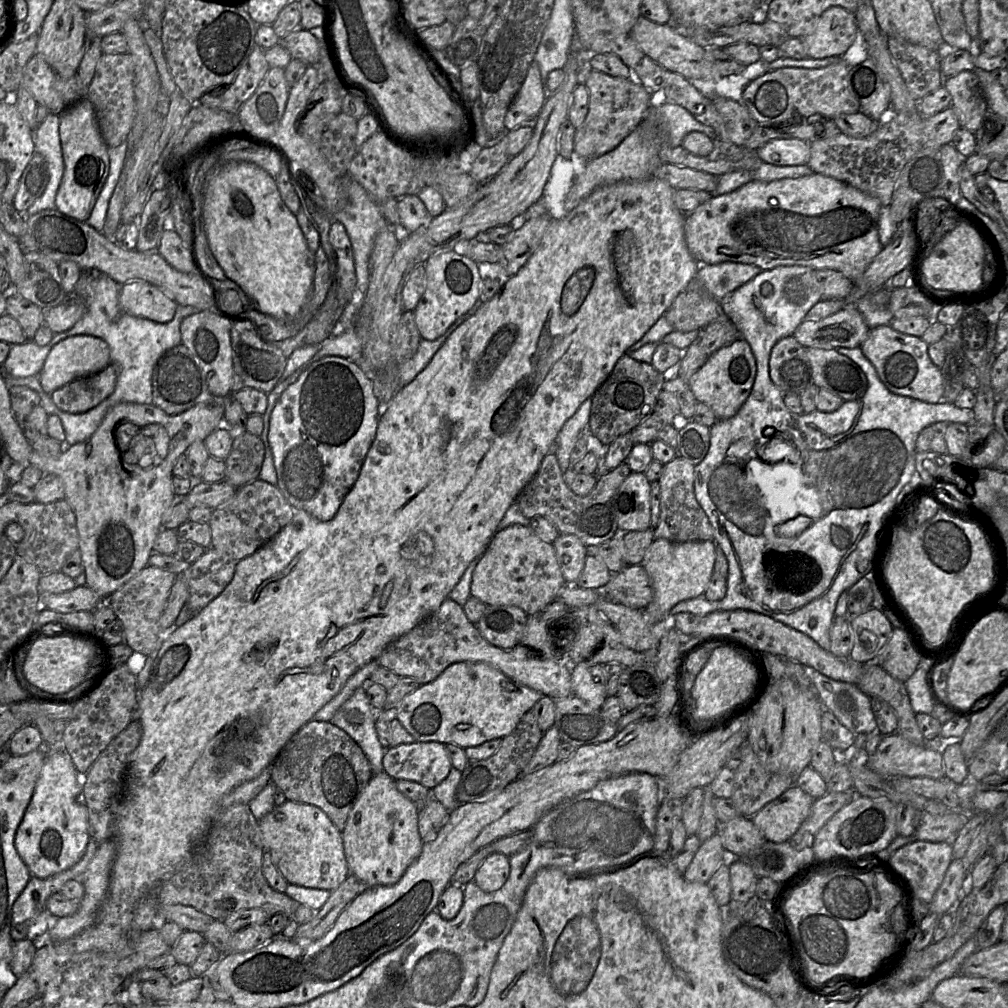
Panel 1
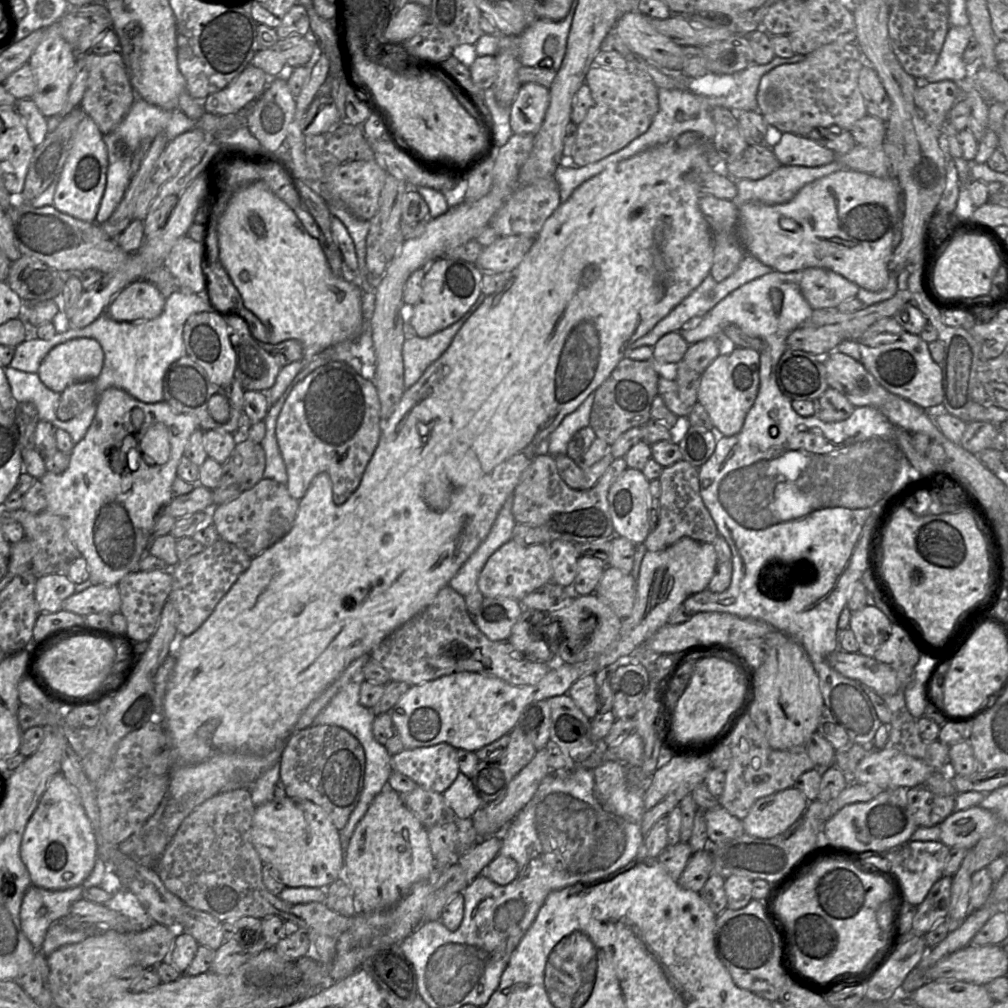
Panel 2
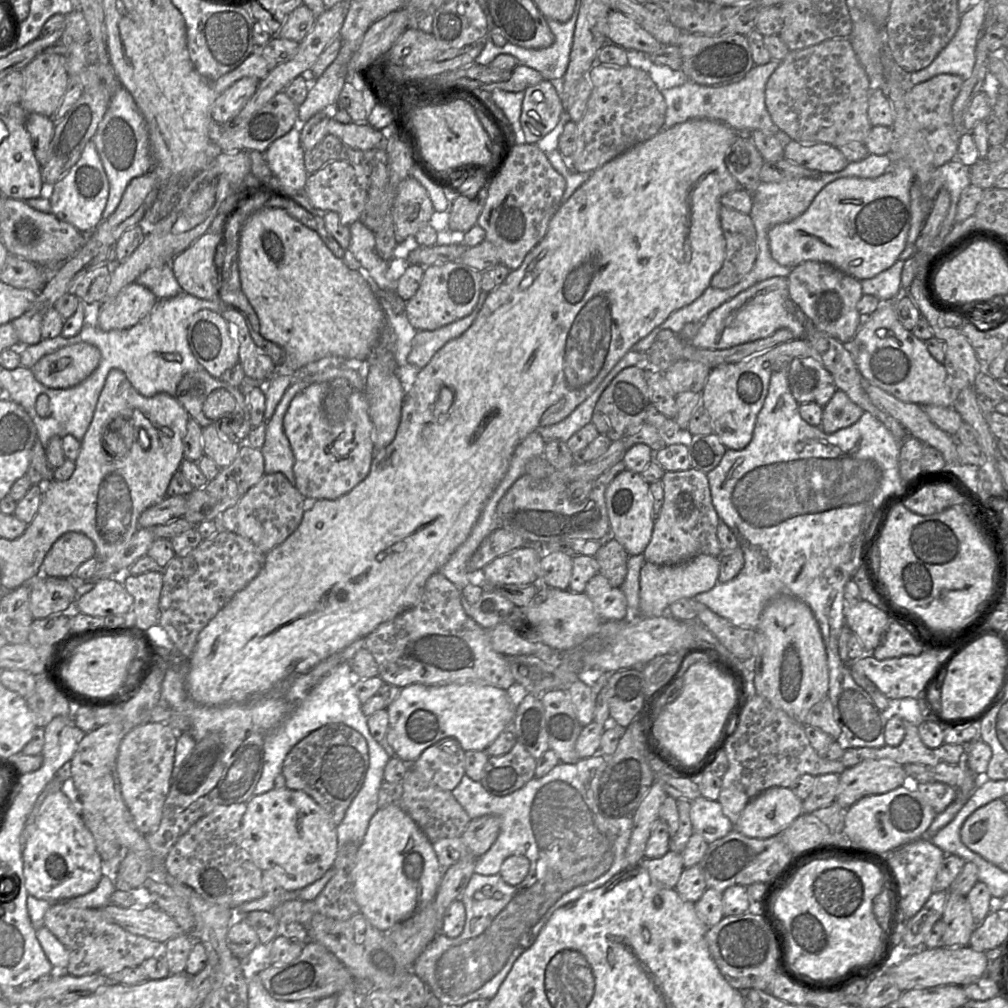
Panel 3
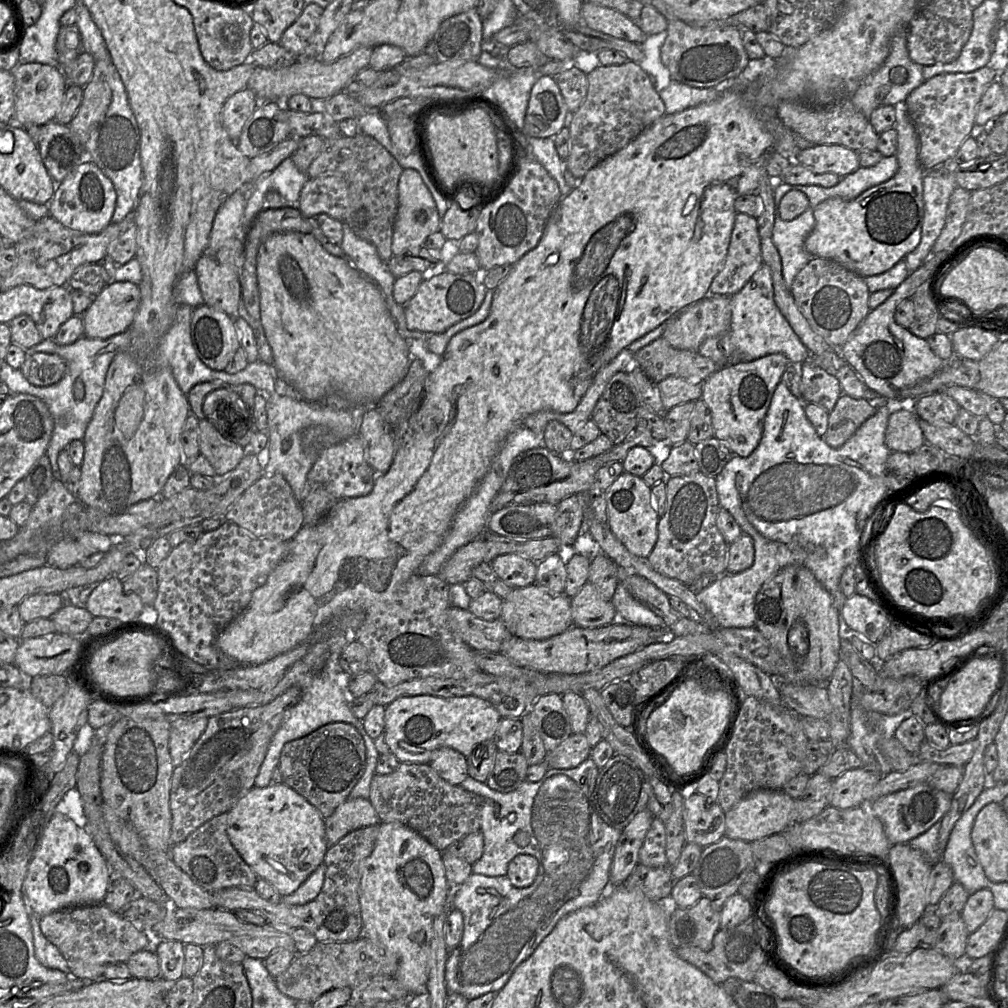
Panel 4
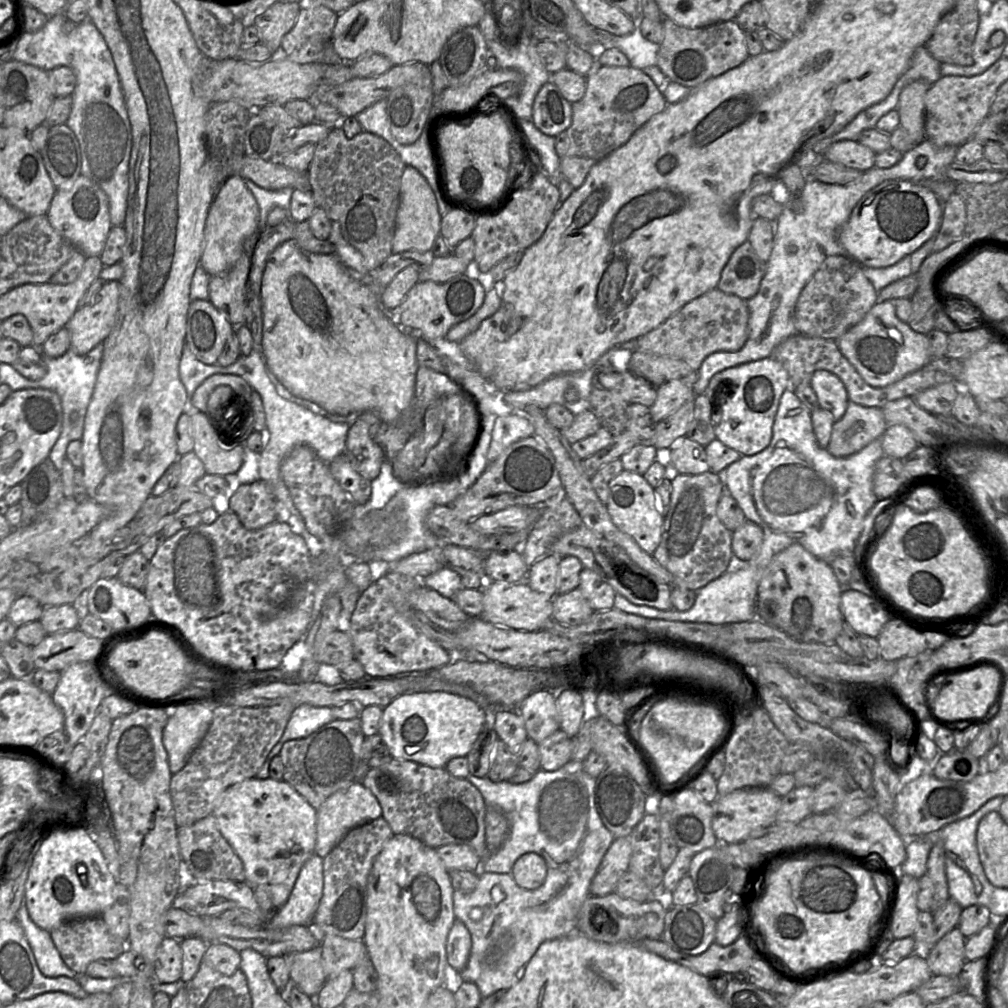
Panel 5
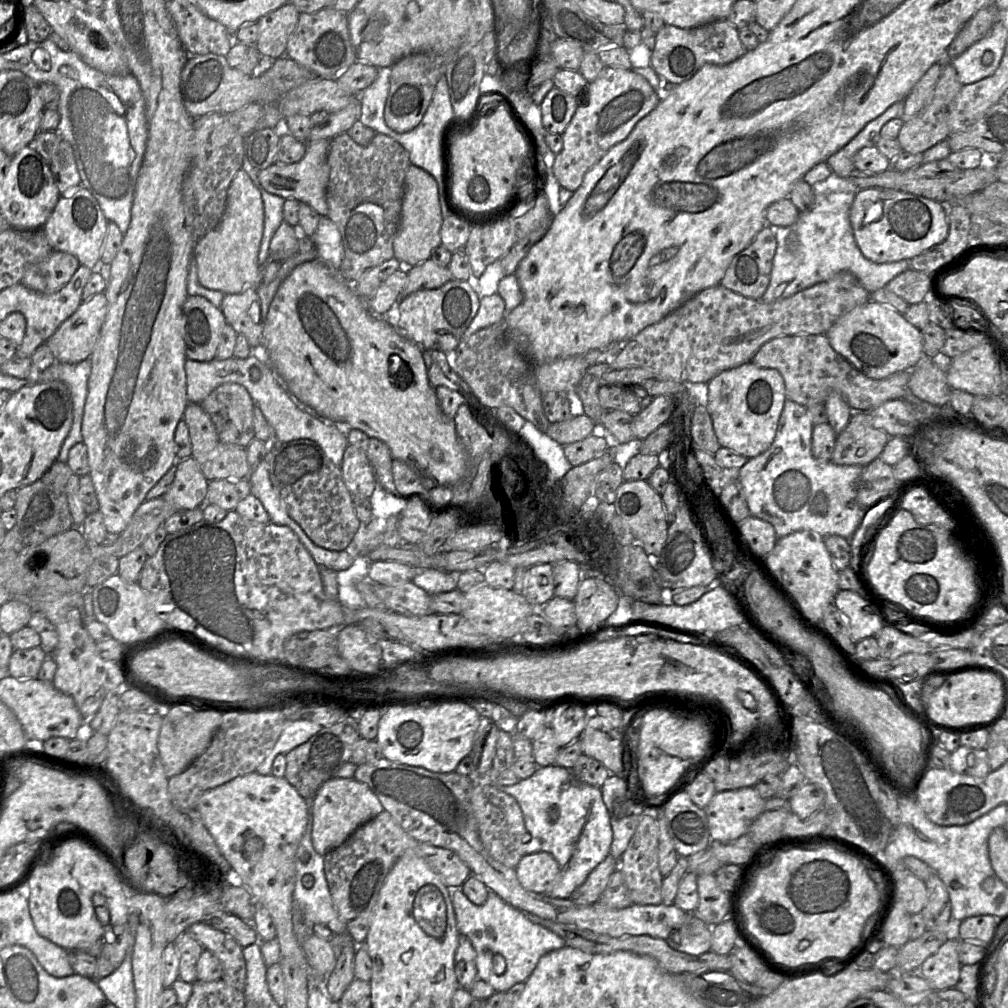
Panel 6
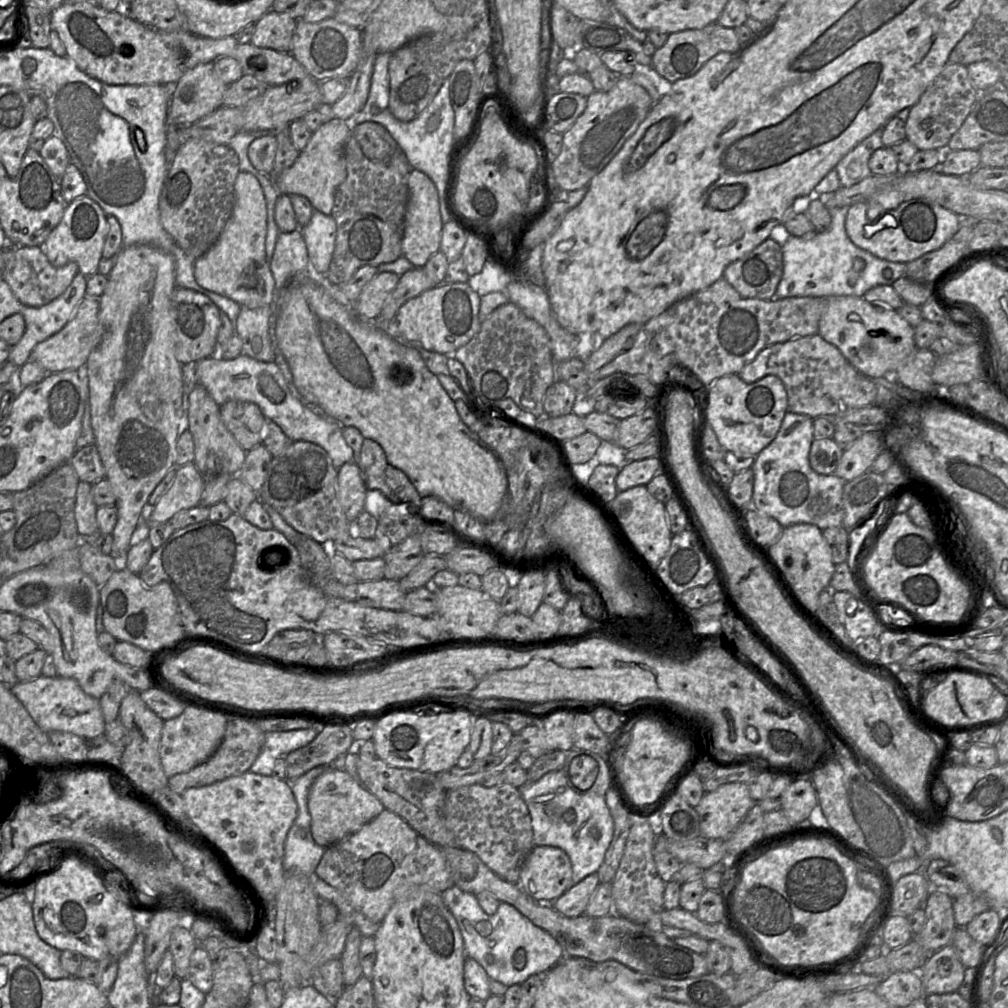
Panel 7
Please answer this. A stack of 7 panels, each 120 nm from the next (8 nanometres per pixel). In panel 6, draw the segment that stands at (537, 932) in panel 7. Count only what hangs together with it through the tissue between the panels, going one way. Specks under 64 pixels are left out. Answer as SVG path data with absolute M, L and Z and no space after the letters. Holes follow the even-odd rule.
M461 888L451 889L457 928L466 936L476 951L478 978L492 986L495 992L506 992L513 985L524 982L545 954L566 946L563 938L549 929L535 924L520 910L505 902L494 892L483 905L475 905Z

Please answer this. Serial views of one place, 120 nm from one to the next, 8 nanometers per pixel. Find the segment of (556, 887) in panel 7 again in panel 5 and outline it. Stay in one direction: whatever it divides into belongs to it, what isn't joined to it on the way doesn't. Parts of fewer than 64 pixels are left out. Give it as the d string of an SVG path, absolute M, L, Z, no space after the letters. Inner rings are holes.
M535 852L525 853L514 863L511 875L518 886L526 890L537 889L545 882L547 863Z

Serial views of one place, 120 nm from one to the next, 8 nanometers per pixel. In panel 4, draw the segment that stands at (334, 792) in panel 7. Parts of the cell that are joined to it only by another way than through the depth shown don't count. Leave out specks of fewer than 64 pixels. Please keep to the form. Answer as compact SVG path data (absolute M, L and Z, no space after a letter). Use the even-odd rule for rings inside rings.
M347 799L325 819L328 846L333 846L352 831L379 823L380 819L369 799Z

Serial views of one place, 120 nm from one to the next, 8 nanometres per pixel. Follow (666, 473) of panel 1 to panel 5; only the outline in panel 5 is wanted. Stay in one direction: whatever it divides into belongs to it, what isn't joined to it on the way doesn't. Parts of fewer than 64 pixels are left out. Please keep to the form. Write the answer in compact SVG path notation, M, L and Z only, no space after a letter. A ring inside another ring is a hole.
M705 472L698 475L678 474L671 481L670 507L664 517L661 541L653 553L656 561L674 576L674 585L694 591L720 577L727 570L735 568L736 561L732 553L732 533L717 517L718 501L725 487L718 474Z

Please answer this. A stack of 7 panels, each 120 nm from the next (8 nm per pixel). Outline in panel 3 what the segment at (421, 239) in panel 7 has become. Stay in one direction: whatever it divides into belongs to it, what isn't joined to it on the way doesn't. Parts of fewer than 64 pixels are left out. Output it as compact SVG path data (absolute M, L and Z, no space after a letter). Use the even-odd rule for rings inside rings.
M413 177L404 179L397 188L392 207L394 233L398 244L428 224L434 207L426 189Z

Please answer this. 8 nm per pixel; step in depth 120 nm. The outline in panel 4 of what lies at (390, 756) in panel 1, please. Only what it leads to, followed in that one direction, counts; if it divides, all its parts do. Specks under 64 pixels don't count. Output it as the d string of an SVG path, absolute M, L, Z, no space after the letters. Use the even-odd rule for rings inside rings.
M450 747L434 751L429 765L451 785L460 785L469 776L467 757Z

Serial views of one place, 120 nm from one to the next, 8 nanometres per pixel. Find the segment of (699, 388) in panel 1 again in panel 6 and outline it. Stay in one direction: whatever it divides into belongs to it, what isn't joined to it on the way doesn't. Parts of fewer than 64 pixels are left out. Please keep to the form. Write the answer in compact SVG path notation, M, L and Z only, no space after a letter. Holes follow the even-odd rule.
M752 362L721 372L708 382L708 404L713 429L720 447L750 459L773 443L786 401L782 375L776 369L760 368Z

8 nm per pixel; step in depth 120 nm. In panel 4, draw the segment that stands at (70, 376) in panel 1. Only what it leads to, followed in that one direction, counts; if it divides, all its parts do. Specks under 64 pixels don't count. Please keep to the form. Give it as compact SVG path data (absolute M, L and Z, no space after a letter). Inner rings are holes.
M35 353L27 355L19 369L31 384L50 386L64 377L67 362L57 354Z

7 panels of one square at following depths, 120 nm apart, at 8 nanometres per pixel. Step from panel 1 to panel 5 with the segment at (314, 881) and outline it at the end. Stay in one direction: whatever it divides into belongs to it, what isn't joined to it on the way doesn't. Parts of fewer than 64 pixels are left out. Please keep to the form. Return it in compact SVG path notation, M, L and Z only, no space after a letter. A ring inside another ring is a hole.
M252 777L228 787L217 799L212 815L218 830L241 859L247 885L253 891L256 886L264 886L275 906L282 907L303 865L315 853L317 810L284 780Z

